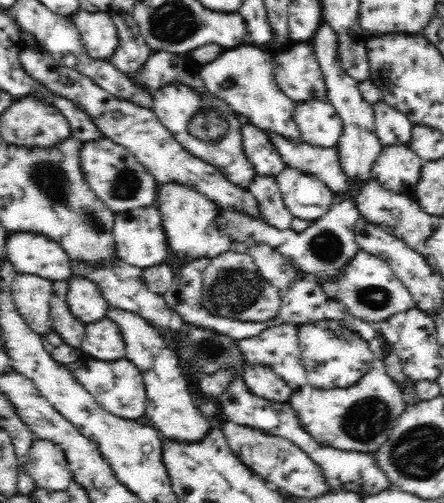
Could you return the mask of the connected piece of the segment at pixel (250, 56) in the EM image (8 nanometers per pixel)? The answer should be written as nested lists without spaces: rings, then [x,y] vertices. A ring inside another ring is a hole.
[[[244,44],[231,51],[224,51],[215,61],[202,65],[200,76],[209,94],[227,103],[255,127],[284,135],[289,139],[302,139],[293,120],[295,102],[279,89],[273,77],[272,56],[270,51]]]

